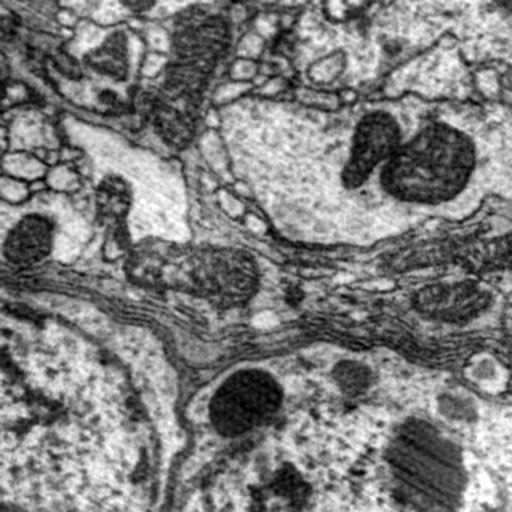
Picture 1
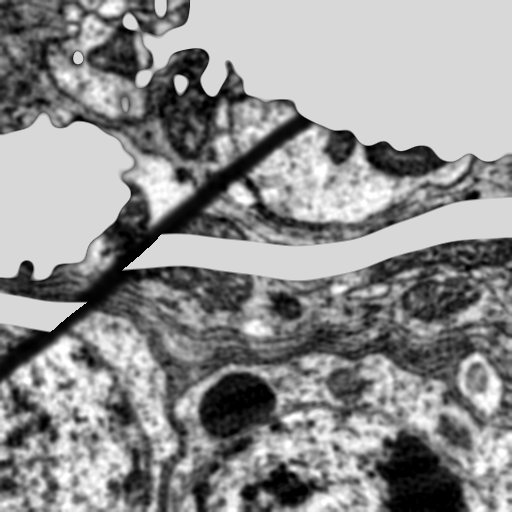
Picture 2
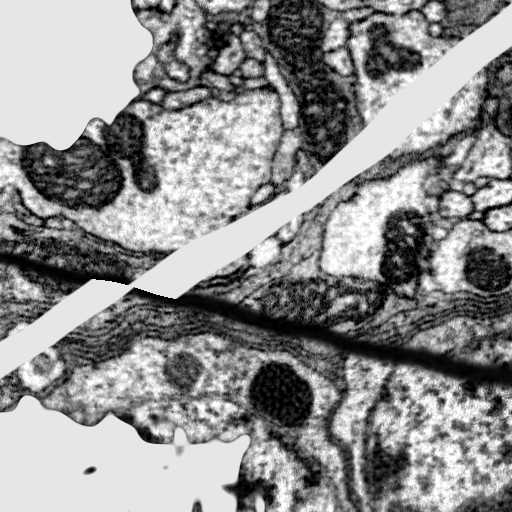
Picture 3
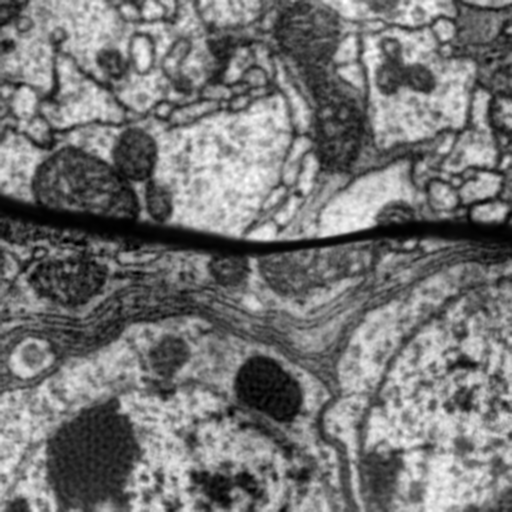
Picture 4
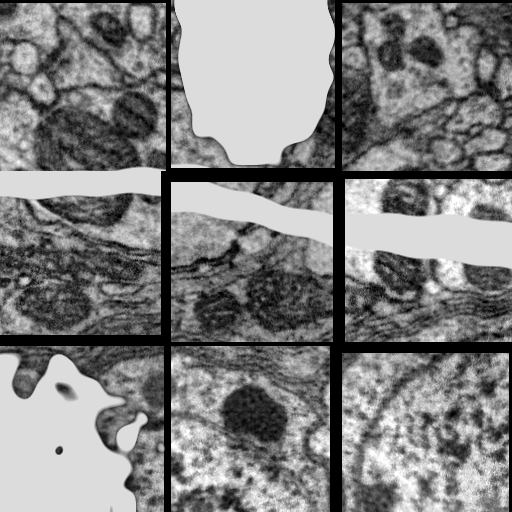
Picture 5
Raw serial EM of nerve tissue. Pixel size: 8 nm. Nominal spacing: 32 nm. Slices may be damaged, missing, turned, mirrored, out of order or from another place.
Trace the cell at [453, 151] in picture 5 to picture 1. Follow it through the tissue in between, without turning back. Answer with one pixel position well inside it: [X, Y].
[62, 178]

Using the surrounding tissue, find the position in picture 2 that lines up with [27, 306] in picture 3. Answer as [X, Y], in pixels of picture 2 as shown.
[471, 332]

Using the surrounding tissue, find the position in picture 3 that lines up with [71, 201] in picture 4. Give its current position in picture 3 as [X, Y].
[60, 172]

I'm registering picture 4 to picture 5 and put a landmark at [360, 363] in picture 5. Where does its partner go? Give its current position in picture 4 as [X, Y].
[366, 326]

